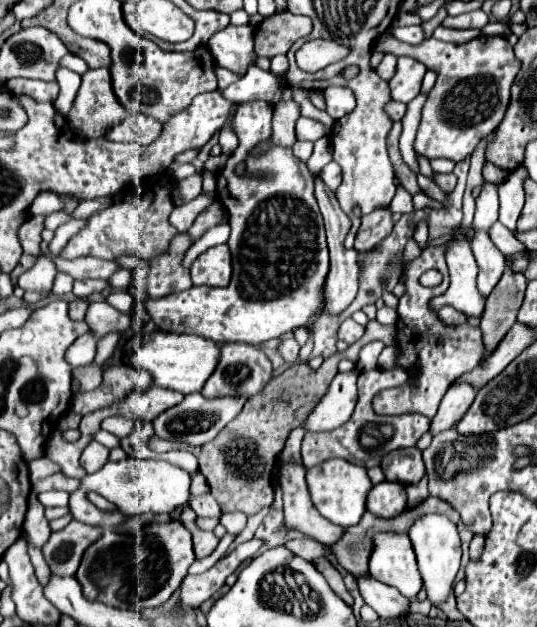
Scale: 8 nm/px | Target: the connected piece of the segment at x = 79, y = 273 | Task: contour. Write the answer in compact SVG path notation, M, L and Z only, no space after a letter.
M84 256L84 258L76 258L76 260L64 260L64 258L54 258L56 270L64 272L68 276L72 276L74 280L84 280L84 278L100 278L100 280L108 280L116 270L118 264L112 260L100 260L100 258L92 258L92 256Z

